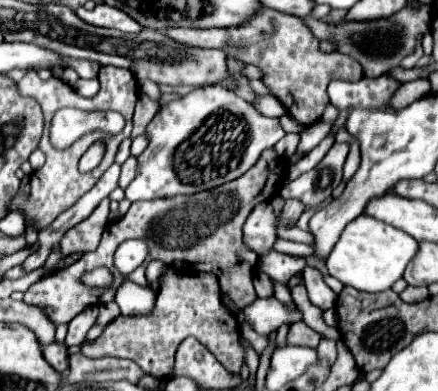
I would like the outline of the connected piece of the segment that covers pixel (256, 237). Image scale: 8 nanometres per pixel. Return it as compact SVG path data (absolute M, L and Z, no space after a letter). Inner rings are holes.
M270 202L258 204L250 216L246 218L246 224L242 228L244 242L250 246L258 256L264 256L272 250L274 242L278 240L276 228L274 228L274 208Z

